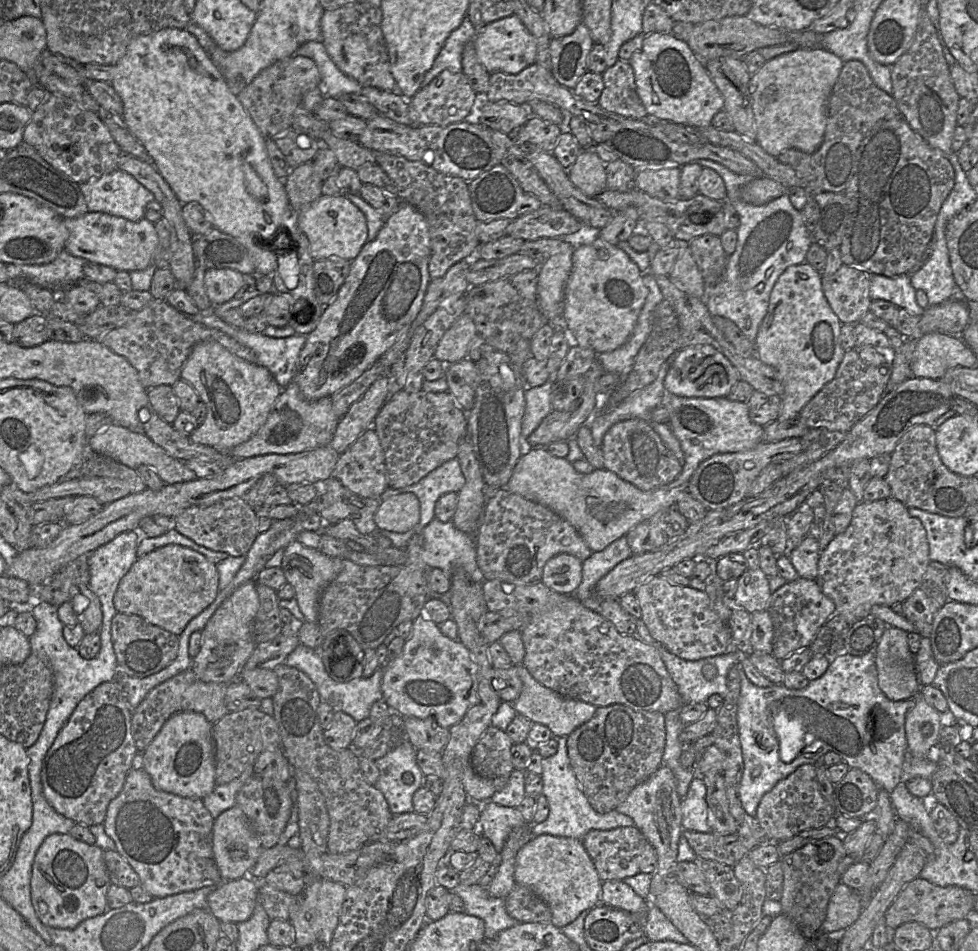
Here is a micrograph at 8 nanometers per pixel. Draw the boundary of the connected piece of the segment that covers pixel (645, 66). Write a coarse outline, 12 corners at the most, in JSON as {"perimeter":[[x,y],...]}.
{"perimeter":[[651,33],[628,60],[648,116],[711,125],[723,97],[689,45]]}

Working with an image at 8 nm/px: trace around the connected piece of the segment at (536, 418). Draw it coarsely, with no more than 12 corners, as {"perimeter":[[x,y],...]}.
{"perimeter":[[555,376],[527,388],[522,421],[525,439],[552,411]]}

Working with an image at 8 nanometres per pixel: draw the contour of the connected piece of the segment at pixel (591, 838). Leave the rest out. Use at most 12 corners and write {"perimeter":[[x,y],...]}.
{"perimeter":[[636,826],[590,830],[581,840],[601,881],[657,868]]}

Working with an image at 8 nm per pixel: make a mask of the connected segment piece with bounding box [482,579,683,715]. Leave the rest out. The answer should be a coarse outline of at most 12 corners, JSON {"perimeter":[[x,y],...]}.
{"perimeter":[[484,580],[529,615],[522,664],[596,707],[683,705],[657,648],[542,581]]}

